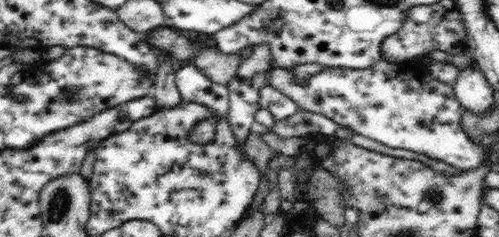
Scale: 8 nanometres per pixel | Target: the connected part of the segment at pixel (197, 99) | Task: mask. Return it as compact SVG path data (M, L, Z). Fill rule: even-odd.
M184 65L175 71L175 82L181 99L209 107L215 117L225 117L229 109L227 85L214 83L201 69Z

